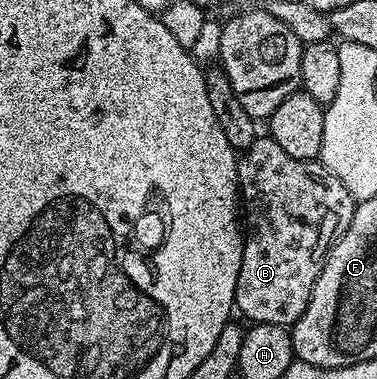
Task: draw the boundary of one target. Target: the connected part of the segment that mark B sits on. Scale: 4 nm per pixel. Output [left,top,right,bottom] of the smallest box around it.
[235,136,357,328]

